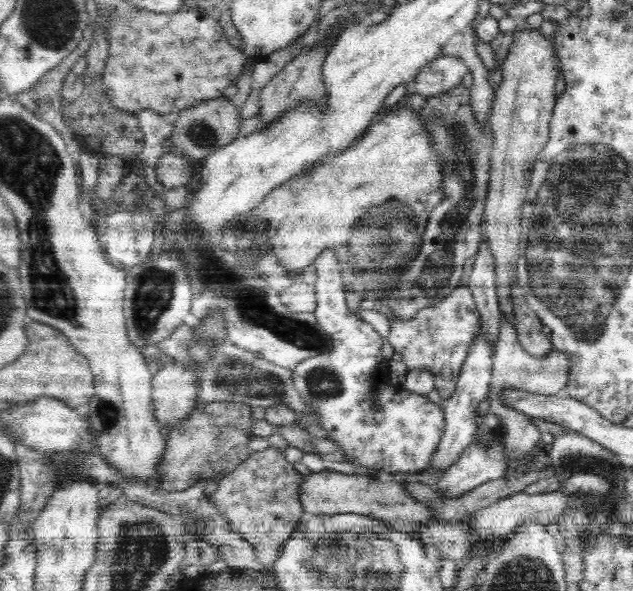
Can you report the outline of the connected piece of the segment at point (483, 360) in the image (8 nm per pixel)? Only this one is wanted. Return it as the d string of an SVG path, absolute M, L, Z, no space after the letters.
M481 332L476 336L476 341L472 346L471 352L465 359L461 374L457 377L456 391L443 403L445 431L441 435L441 441L435 449L434 459L431 461L431 469L447 471L451 465L463 453L463 450L473 442L475 435L480 431L480 414L478 412L479 403L488 399L490 386L492 383L492 361L493 346L487 342L485 334Z

